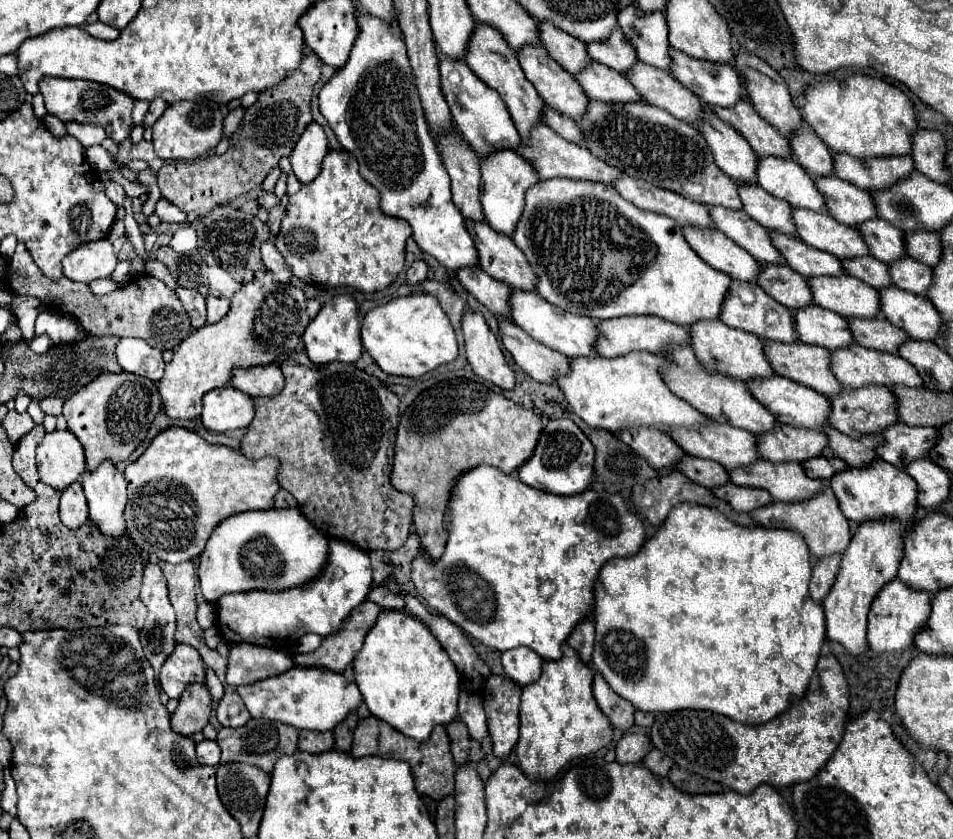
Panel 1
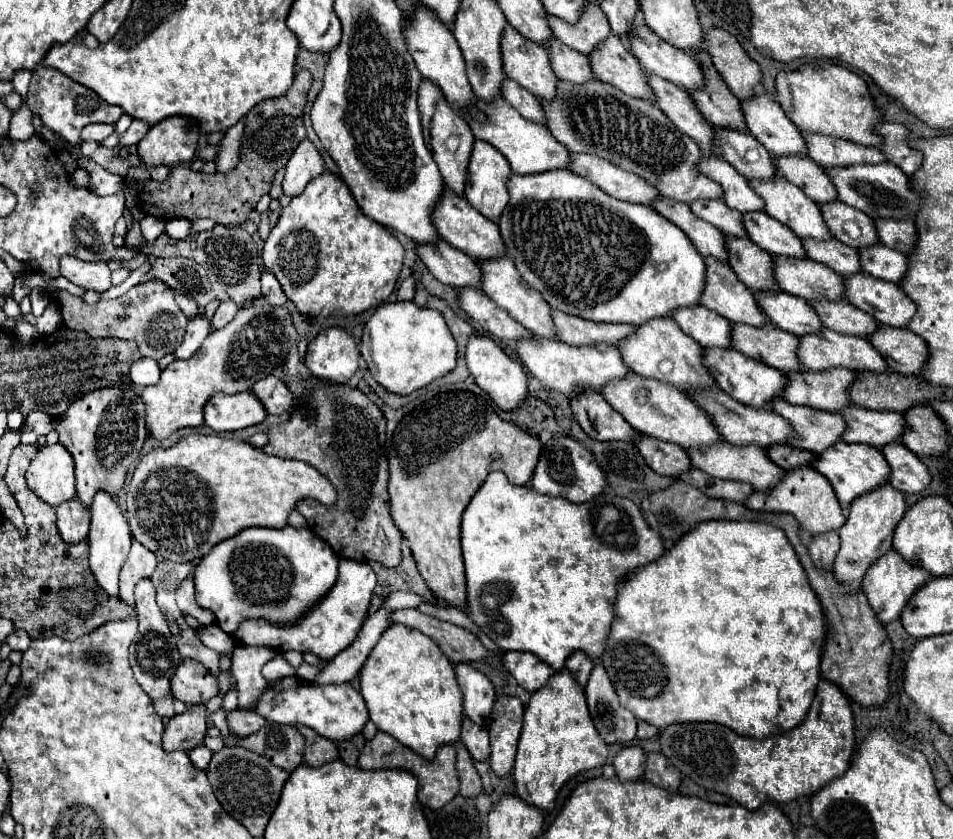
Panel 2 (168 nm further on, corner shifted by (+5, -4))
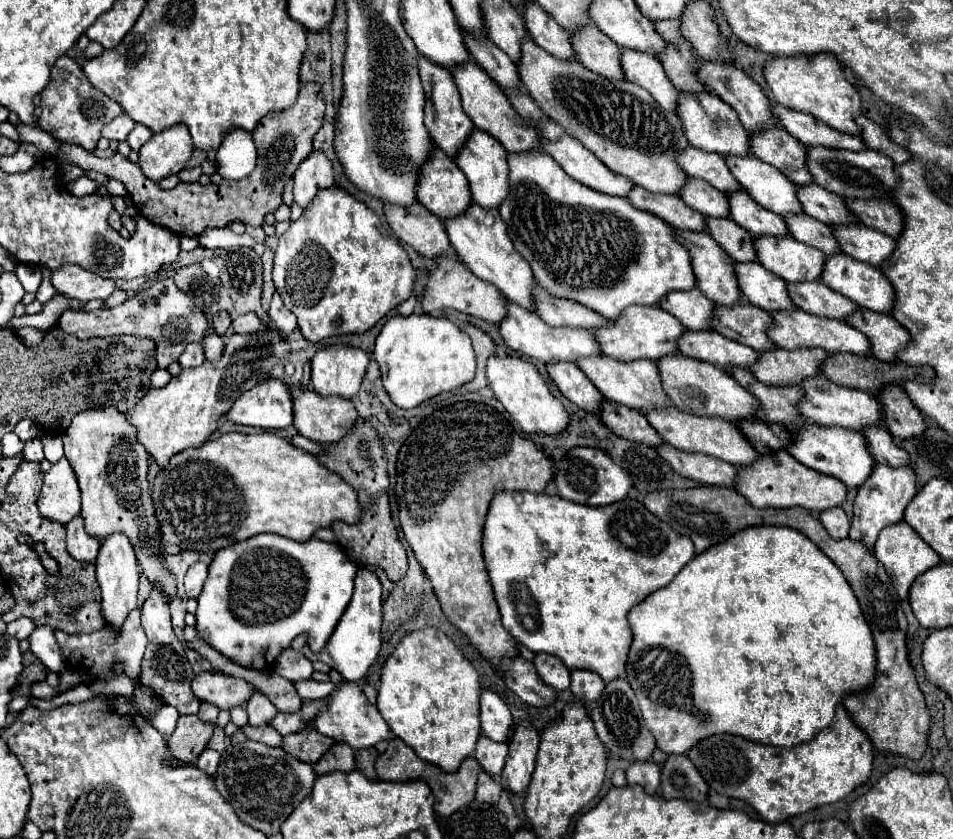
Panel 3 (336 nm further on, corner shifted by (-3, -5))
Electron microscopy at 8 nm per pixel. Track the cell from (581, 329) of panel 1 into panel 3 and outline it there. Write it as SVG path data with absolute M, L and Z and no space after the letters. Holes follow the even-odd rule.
M472 203L466 213L444 219L444 227L446 227L452 249L458 253L458 257L466 263L466 267L474 275L496 285L496 289L506 299L526 309L534 309L534 303L532 303L534 277L532 277L530 265L526 263L526 259L522 259L522 255L518 255L518 251L514 251L514 245L510 243L510 237L506 235L506 223L502 223L498 209L484 209Z

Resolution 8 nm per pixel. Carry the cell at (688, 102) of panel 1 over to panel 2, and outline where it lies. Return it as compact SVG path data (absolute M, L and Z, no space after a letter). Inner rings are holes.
M612 34L606 44L602 44L602 50L590 56L590 62L598 80L616 86L632 98L656 104L654 90L650 90L648 76L638 58L634 58L626 44L618 42L618 38L614 38Z

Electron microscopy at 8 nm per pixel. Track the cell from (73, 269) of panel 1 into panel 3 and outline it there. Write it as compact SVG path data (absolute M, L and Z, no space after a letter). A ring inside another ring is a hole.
M64 265L50 271L50 281L56 291L68 299L76 301L92 301L92 299L108 299L116 289L112 279L102 279L80 265Z

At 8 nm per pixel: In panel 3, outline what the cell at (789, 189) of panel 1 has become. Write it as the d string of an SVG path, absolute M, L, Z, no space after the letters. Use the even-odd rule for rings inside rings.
M680 91L676 115L682 123L682 131L686 139L690 141L690 145L704 149L704 151L718 153L718 155L732 155L732 153L750 155L748 131L742 127L736 111L730 105L726 105L722 99L718 99L716 95L710 95L706 91L702 93L682 93Z

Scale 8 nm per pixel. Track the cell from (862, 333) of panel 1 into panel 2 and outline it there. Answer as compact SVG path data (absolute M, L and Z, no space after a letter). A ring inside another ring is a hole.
M848 300L812 302L812 306L820 316L822 324L838 334L870 338L874 332L878 332L878 322L870 314L852 306Z

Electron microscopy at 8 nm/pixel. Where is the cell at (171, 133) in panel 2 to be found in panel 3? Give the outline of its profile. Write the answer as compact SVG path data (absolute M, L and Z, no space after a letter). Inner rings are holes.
M168 127L166 131L154 133L152 139L142 145L138 151L138 167L148 179L160 183L164 177L176 175L186 167L192 149L186 127Z

